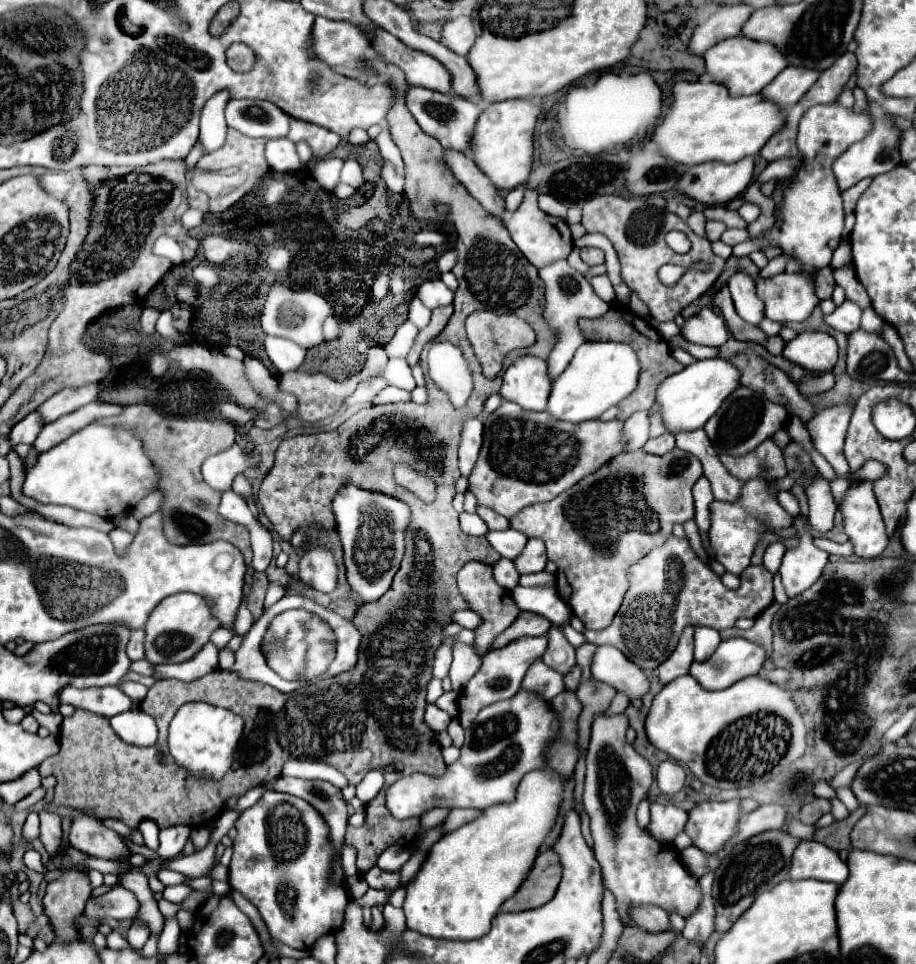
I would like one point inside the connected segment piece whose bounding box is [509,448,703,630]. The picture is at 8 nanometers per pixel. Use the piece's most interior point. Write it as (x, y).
(593, 532)

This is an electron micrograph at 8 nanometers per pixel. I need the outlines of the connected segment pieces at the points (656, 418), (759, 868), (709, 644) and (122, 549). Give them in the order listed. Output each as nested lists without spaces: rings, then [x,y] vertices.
[[[651,412],[651,438],[655,438],[655,436],[661,436],[661,434],[665,434],[667,432],[667,428],[665,428],[665,424],[663,424],[663,420],[661,420],[661,414],[659,412]]]
[[[771,830],[771,832],[763,832],[761,836],[753,836],[737,844],[731,850],[731,854],[723,858],[721,866],[715,872],[715,884],[713,884],[713,900],[715,900],[715,910],[717,910],[717,918],[715,918],[717,932],[727,932],[735,924],[735,920],[753,904],[761,888],[769,890],[787,878],[791,854],[799,842],[801,842],[799,838],[793,838],[787,832]]]
[[[695,628],[695,660],[697,662],[705,662],[719,646],[721,636],[717,630],[713,628]]]
[[[115,528],[113,532],[109,532],[109,536],[111,536],[113,546],[115,546],[115,552],[117,552],[119,556],[123,556],[123,554],[127,552],[129,544],[133,542],[133,534],[129,534],[129,532],[121,530],[121,528]]]

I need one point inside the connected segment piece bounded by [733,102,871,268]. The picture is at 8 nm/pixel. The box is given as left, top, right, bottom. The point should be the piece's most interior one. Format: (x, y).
(812, 214)

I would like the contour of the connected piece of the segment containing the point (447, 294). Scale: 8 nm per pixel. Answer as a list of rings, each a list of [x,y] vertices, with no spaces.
[[[427,280],[419,286],[417,290],[417,298],[421,298],[421,302],[427,308],[439,308],[439,306],[447,306],[453,302],[453,292],[441,282],[441,280]]]

